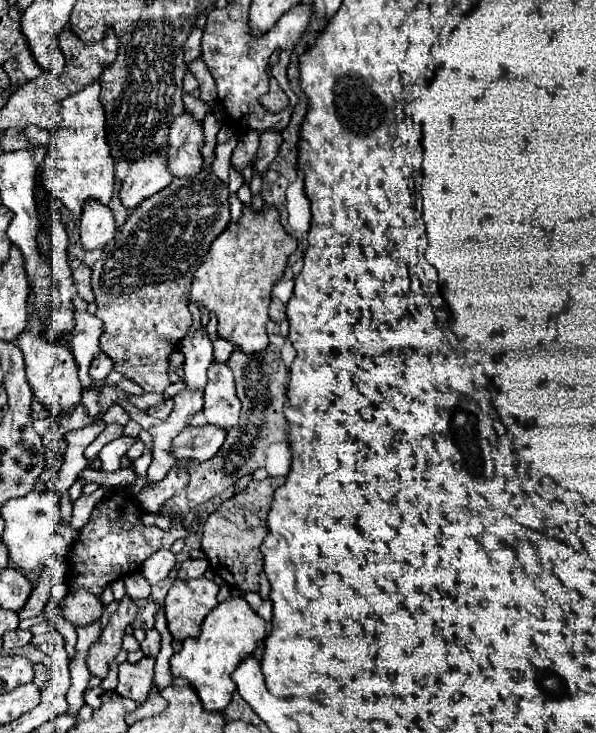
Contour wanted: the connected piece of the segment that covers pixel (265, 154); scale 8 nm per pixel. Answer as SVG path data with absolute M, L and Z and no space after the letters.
M262 134L260 136L260 146L258 146L258 152L256 152L256 158L254 158L254 164L252 164L252 170L256 174L264 174L264 170L268 168L268 164L274 160L274 156L278 154L278 148L282 144L282 134Z

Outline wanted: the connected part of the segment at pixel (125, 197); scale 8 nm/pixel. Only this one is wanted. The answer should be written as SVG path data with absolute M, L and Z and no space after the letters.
M162 148L160 152L144 156L130 166L120 188L120 202L126 210L136 210L140 202L166 188L170 182L172 174L168 174L166 166L166 148Z

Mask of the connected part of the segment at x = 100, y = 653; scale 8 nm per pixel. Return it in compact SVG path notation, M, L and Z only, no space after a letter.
M124 596L120 600L120 608L114 612L114 616L110 616L110 622L104 626L100 638L90 646L86 664L92 676L104 678L108 674L110 664L120 652L124 630L128 624L134 622L136 612L138 612L138 606L128 596Z

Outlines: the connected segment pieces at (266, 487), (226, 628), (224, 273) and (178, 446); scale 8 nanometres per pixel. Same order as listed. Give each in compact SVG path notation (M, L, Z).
M266 478L262 482L252 480L242 494L232 496L204 522L202 552L206 554L214 574L218 574L230 588L258 592L258 578L264 568L260 544L266 538L266 514L270 510L276 488L282 484L284 478Z
M230 598L218 604L206 620L202 622L202 632L196 638L186 638L182 642L182 650L170 658L170 672L174 678L186 680L198 694L204 710L218 712L224 710L230 700L236 684L230 678L230 672L250 656L256 648L256 642L266 636L266 622L250 608L250 604L242 598Z
M250 206L242 210L242 218L212 242L204 264L198 268L190 292L190 304L204 308L208 316L218 320L216 334L234 342L246 354L262 352L268 346L266 322L270 290L284 274L290 254L296 252L296 238L288 236L274 208L254 212Z
M212 424L186 426L170 444L170 452L176 460L210 460L222 446L226 432Z

